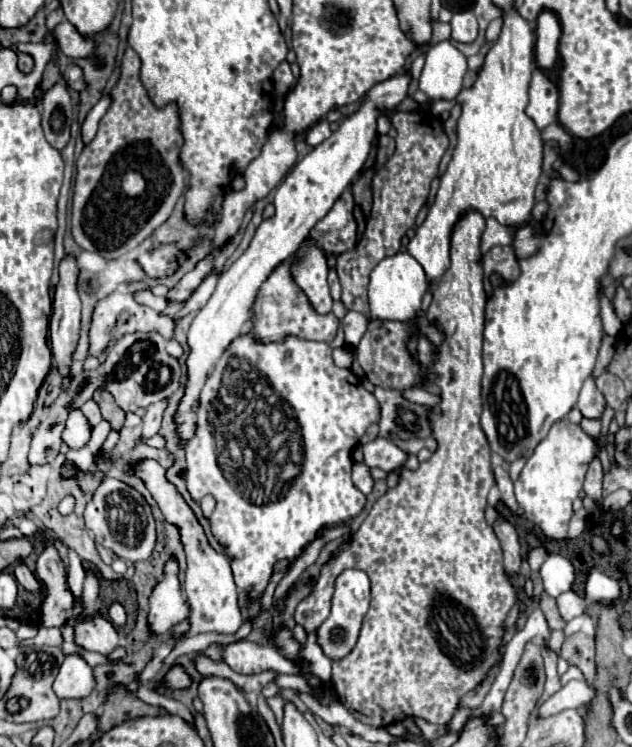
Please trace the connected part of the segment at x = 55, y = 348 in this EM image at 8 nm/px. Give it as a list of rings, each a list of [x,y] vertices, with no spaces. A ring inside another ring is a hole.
[[[65,257],[59,265],[61,281],[55,287],[53,299],[53,315],[49,321],[49,337],[51,337],[51,351],[55,361],[59,363],[59,373],[65,377],[71,365],[71,353],[79,339],[79,311],[81,301],[77,295],[77,263],[73,257]]]

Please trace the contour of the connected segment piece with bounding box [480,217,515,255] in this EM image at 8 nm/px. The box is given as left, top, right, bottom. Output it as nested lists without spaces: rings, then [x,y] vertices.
[[[495,218],[486,219],[485,229],[480,243],[480,251],[484,255],[494,246],[512,245],[515,229],[501,225]]]

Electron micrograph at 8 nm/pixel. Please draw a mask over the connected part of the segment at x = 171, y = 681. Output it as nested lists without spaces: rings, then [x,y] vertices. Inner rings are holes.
[[[173,665],[165,673],[165,677],[161,681],[161,687],[165,687],[165,689],[189,689],[191,683],[193,683],[193,677],[185,671],[185,667]]]

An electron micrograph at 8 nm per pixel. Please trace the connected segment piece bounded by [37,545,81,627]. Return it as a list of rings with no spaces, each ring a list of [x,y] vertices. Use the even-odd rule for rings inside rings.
[[[46,545],[45,551],[39,555],[37,577],[43,581],[45,587],[43,613],[41,613],[43,627],[61,627],[67,619],[79,615],[81,605],[75,601],[75,597],[67,587],[63,563],[53,545]]]

